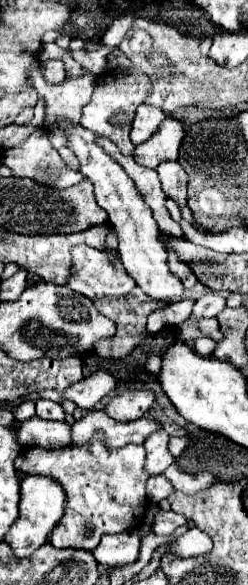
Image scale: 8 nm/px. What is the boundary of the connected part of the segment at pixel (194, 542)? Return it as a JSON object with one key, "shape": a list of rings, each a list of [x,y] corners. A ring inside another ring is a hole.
{"shape":[[[194,527],[194,529],[188,529],[182,537],[170,541],[166,547],[166,553],[180,557],[180,559],[182,557],[188,559],[188,557],[210,553],[210,549],[212,549],[212,539],[204,531]]]}

